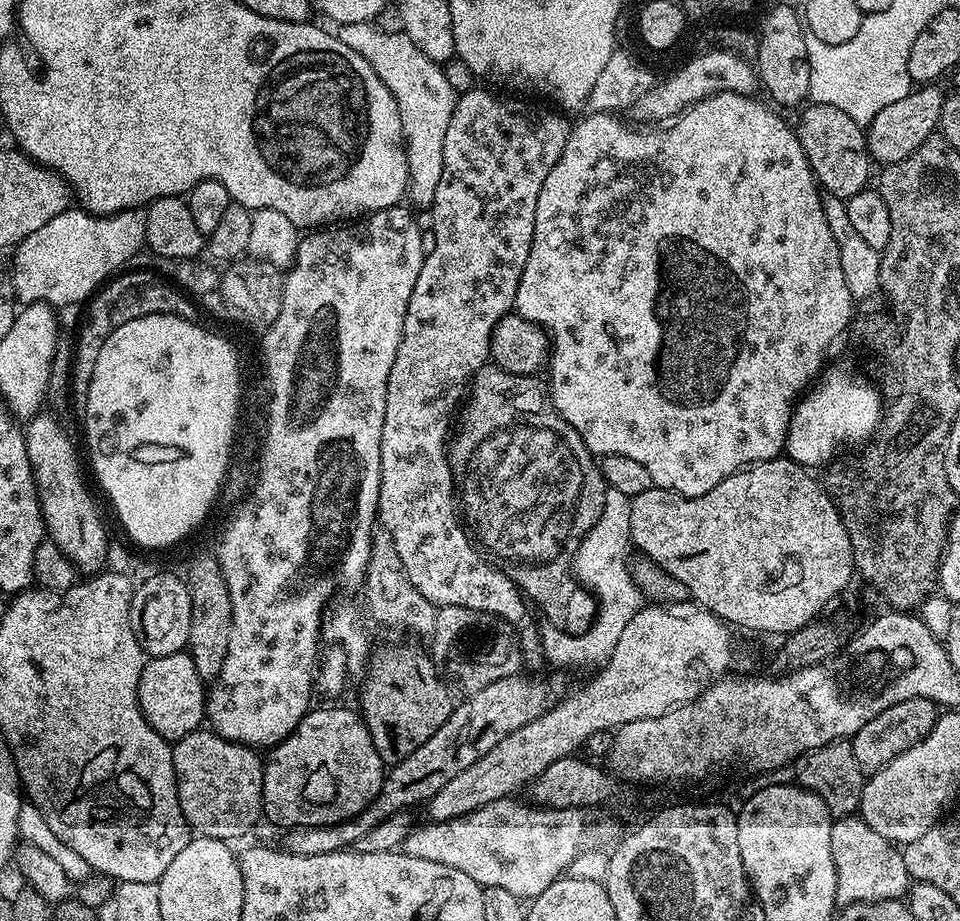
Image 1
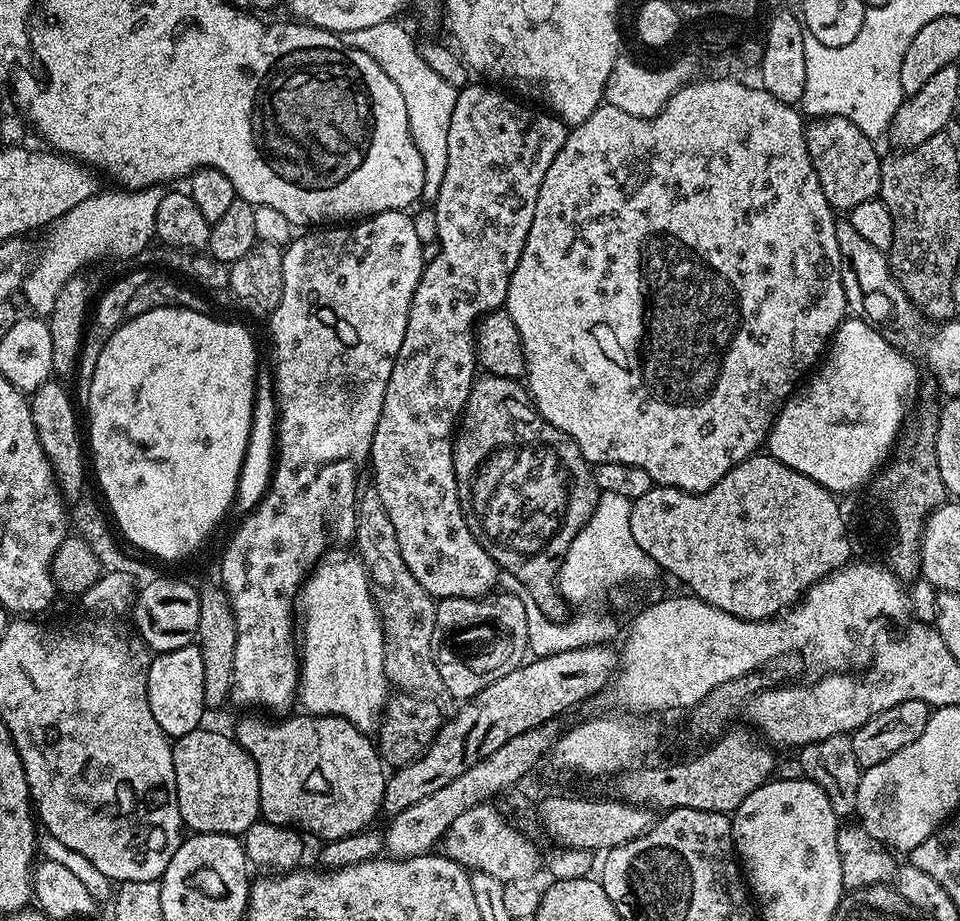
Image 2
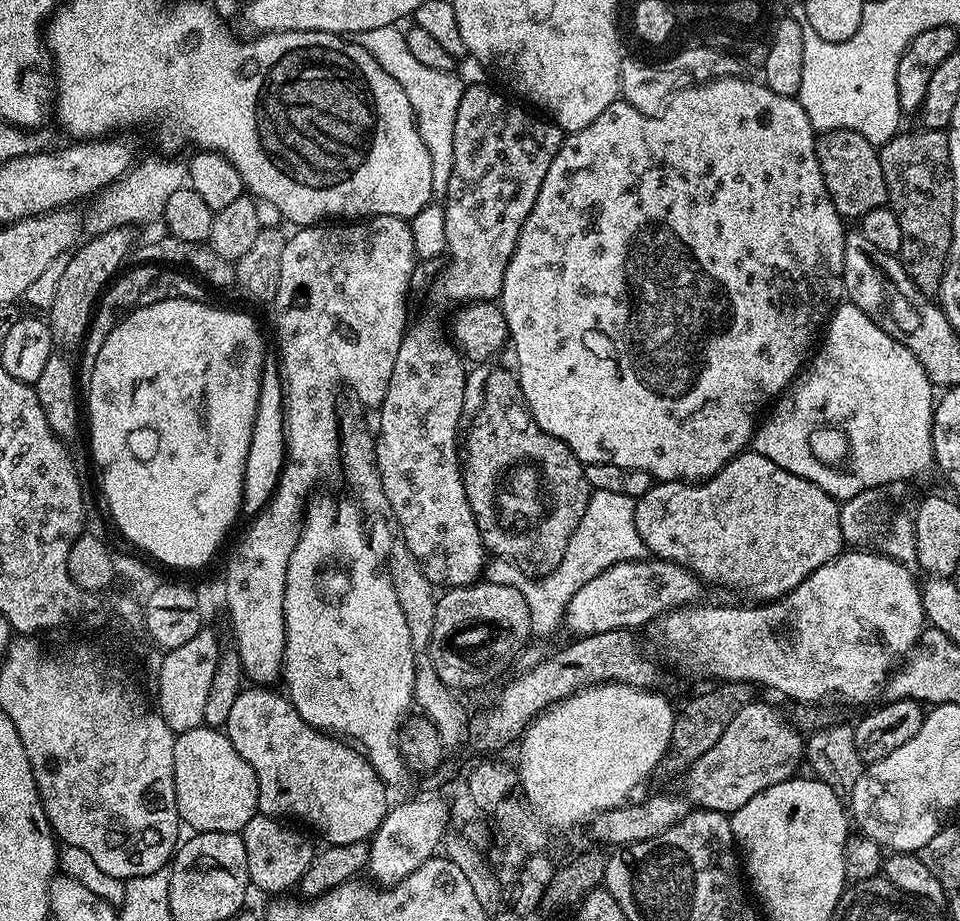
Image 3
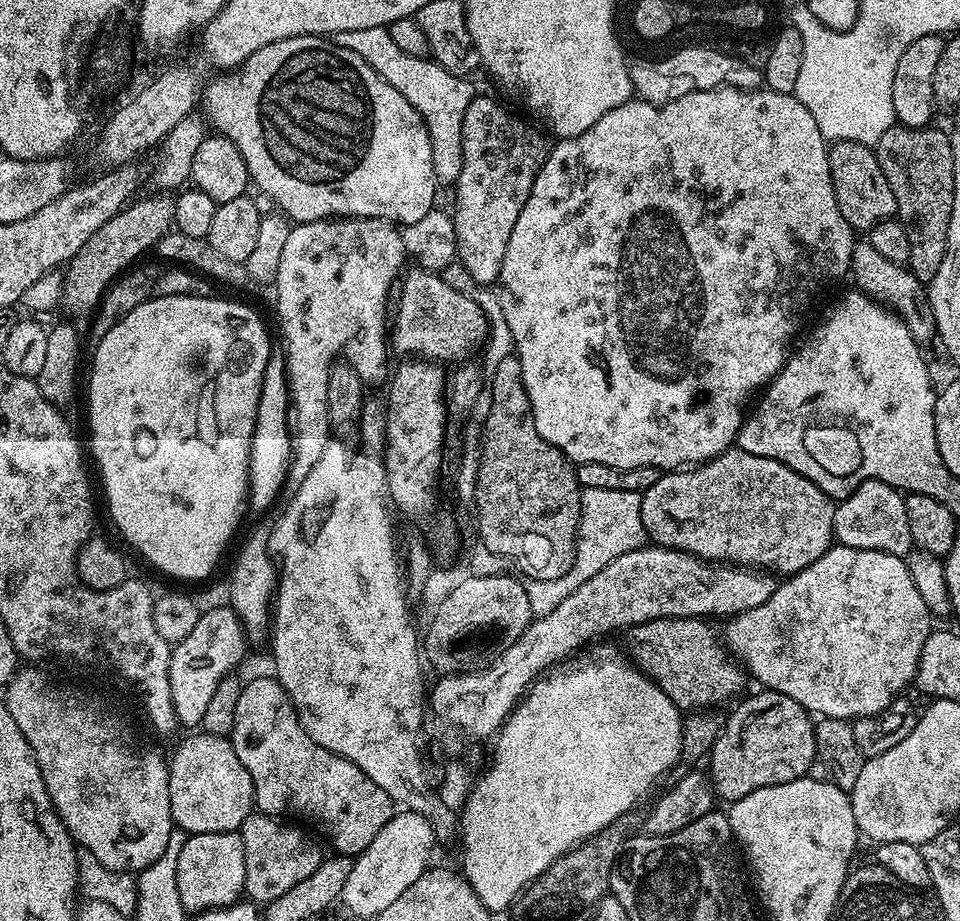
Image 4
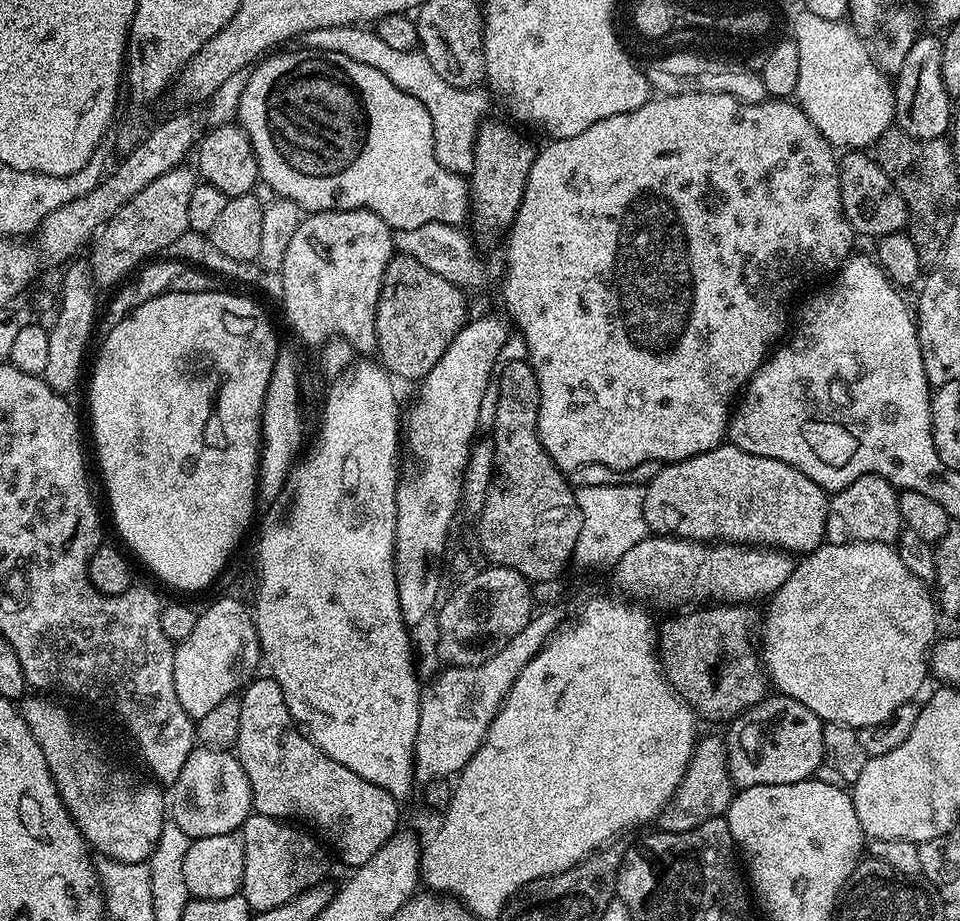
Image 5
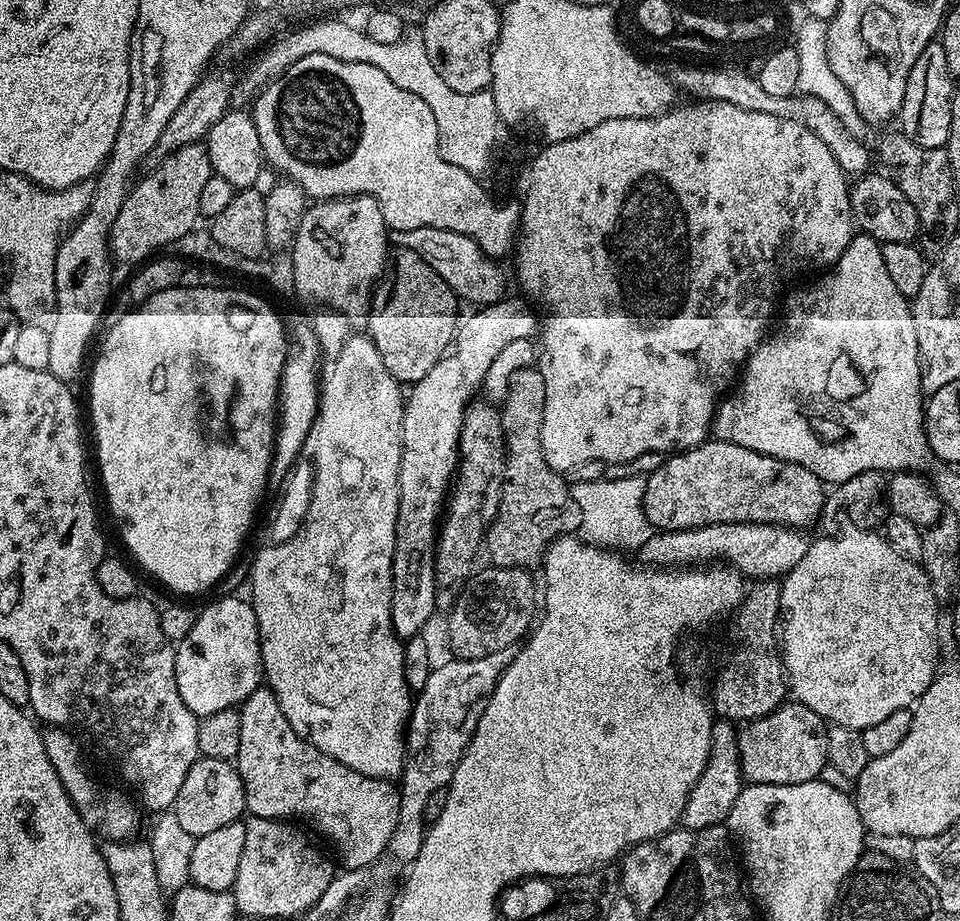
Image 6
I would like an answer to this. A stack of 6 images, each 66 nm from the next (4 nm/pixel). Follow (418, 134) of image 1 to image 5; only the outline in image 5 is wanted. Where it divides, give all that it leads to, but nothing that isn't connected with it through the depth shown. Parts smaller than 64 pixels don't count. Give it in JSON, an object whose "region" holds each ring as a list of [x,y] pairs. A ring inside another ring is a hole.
{"region":[[[359,23],[310,30],[304,33],[302,44],[305,48],[313,48],[315,52],[333,58],[338,54],[346,54],[346,58],[354,58],[354,62],[362,62],[362,66],[374,66],[374,70],[378,70],[378,74],[386,74],[386,78],[390,78],[398,90],[418,98],[418,102],[426,106],[426,114],[430,114],[430,122],[434,126],[434,154],[437,162],[462,177],[471,173],[476,132],[485,119],[484,111],[490,101],[487,91],[480,92],[482,90],[479,87],[455,88],[438,76],[434,67],[430,66],[430,59],[420,50],[394,50],[388,43],[382,42],[377,31]]]}

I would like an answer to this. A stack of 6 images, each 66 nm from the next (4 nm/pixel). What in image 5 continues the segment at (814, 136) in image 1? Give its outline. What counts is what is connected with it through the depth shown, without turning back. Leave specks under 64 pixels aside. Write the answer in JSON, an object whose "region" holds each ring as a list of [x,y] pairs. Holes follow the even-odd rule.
{"region":[[[848,150],[839,157],[842,210],[857,237],[879,238],[902,232],[908,226],[908,207],[882,166],[867,151]]]}

